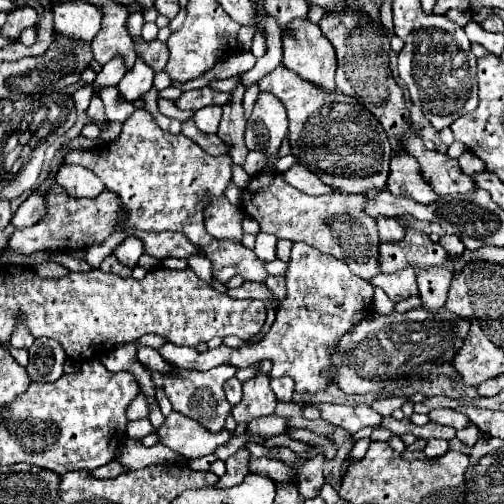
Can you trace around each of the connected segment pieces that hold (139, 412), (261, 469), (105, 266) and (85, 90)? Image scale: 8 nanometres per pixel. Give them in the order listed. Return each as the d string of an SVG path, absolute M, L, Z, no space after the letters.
M140 393L140 397L134 399L134 405L130 405L130 411L126 411L126 413L130 415L130 421L148 417L148 401L146 401L146 397Z
M251 457L249 462L251 472L264 473L275 482L293 483L296 481L296 471L279 460L272 460L267 457Z
M108 255L108 257L102 261L100 269L102 269L104 273L114 273L114 275L118 273L118 275L122 275L122 277L129 277L132 275L132 269L130 269L128 265L120 263L114 255Z
M90 85L80 87L80 89L72 95L72 99L74 99L74 103L76 103L76 111L78 111L78 113L82 113L82 111L86 111L86 109L88 109L90 95L92 95L92 87L90 87Z

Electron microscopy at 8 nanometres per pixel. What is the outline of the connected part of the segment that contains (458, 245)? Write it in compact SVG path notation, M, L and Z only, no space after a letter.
M444 235L440 239L440 245L446 247L446 251L450 251L452 259L454 259L454 255L460 255L464 251L464 245L462 245L462 241L456 235Z

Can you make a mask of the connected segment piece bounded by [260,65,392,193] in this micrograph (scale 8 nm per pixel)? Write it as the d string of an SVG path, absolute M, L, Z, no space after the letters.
M282 65L262 77L260 89L274 93L284 103L290 121L288 139L292 143L292 155L300 165L316 173L324 185L340 193L368 193L386 187L392 157L388 135L378 119L354 97L346 97L346 103L336 103L336 95L314 91L310 83L302 83L298 75L286 71Z

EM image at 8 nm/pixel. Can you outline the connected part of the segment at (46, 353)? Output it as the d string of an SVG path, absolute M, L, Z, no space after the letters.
M36 339L30 353L30 365L28 375L32 381L56 381L64 373L66 353L62 351L62 345L54 343L52 339Z

